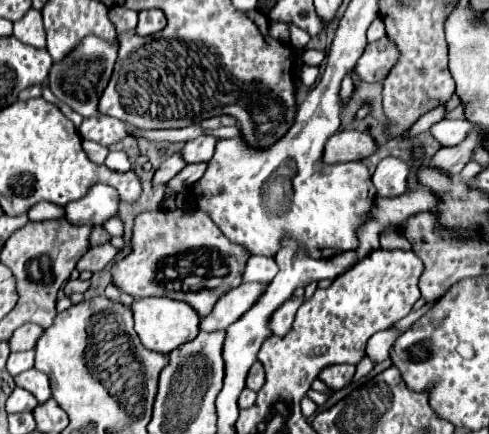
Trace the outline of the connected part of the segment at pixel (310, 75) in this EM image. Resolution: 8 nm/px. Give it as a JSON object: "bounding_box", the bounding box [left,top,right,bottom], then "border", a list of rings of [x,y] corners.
{"bounding_box":[300,64,319,88],"border":[[[304,64],[302,66],[302,73],[300,75],[302,83],[306,88],[313,87],[319,78],[319,67],[309,66]]]}

